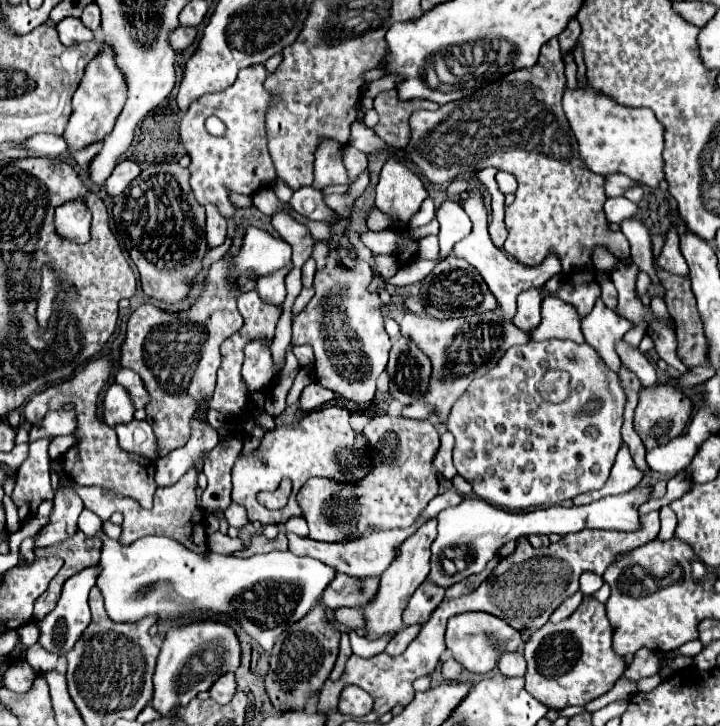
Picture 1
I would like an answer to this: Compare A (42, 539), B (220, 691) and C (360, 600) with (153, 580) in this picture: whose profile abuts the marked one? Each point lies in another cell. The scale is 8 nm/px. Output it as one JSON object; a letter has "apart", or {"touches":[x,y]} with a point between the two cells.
{"A":{"touches":[78,518]},"B":"apart","C":{"touches":[327,587]}}

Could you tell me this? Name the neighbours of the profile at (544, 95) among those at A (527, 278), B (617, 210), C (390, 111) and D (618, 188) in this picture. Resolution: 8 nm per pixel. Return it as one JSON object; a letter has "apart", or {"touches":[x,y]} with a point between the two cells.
{"A":{"touches":[536,264]},"B":{"touches":[604,212]},"C":{"touches":[410,128]},"D":{"touches":[604,187]}}

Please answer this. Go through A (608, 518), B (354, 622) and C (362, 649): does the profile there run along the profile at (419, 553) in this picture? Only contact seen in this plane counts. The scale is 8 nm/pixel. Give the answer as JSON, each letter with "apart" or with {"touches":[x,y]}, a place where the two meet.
{"A":{"touches":[430,547]},"B":{"touches":[364,617]},"C":{"touches":[380,636]}}

